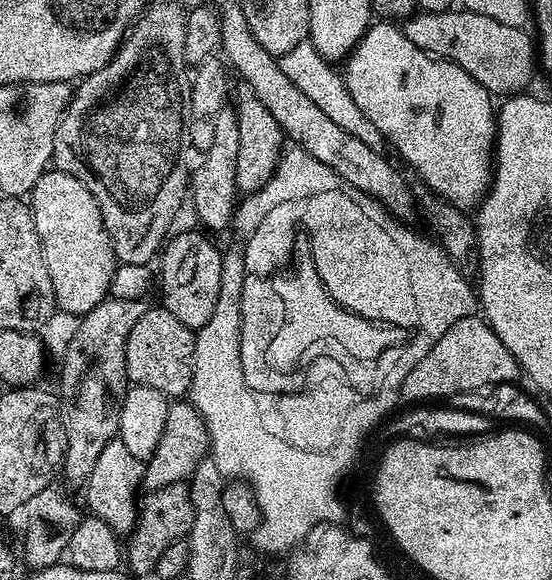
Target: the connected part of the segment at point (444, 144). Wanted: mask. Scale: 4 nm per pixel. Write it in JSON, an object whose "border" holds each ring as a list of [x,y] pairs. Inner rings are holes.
{"border":[[[376,20],[347,54],[341,76],[348,87],[362,120],[383,136],[407,160],[407,165],[424,181],[435,196],[445,199],[464,211],[471,211],[483,200],[491,188],[493,150],[497,132],[497,109],[491,101],[493,94],[469,71],[413,47],[398,24]]]}

